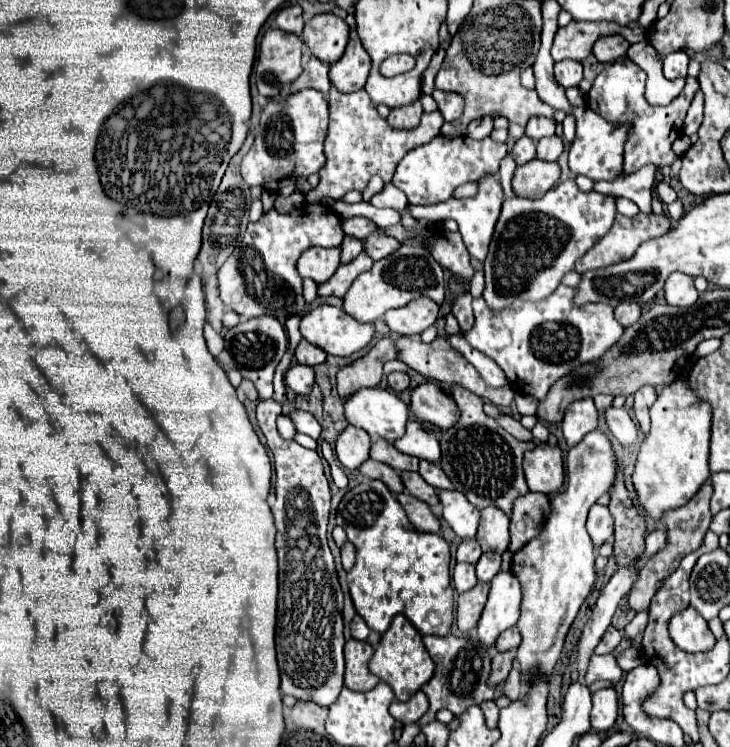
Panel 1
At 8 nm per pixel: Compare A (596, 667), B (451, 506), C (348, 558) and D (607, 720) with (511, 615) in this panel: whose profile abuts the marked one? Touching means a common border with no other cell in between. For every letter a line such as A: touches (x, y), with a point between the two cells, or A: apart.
A: apart
B: apart
C: apart
D: apart

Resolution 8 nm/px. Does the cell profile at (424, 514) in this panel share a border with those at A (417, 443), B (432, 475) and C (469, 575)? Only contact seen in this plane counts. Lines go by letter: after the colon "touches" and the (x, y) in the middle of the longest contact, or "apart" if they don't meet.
A: apart
B: apart
C: apart

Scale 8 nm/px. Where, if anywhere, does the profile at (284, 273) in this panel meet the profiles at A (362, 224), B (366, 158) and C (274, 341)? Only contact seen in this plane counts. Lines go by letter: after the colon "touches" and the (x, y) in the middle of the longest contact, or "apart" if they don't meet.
A: touches (342, 229)
B: touches (311, 203)
C: touches (264, 315)

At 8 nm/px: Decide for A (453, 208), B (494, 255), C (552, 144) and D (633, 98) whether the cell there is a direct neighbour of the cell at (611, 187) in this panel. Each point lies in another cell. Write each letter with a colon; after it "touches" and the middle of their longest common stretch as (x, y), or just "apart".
A: apart
B: touches (604, 194)
C: apart
D: touches (642, 167)

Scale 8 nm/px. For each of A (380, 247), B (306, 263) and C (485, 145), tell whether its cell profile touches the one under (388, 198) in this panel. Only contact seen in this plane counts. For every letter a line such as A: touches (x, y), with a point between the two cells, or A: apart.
A: apart
B: apart
C: touches (401, 191)

